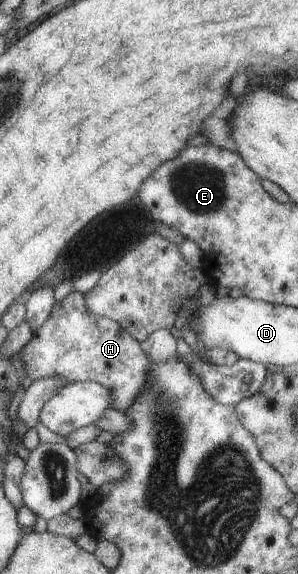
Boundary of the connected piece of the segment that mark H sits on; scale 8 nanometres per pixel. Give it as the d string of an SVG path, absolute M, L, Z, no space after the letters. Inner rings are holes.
M72 290L66 298L56 301L46 322L33 331L30 342L18 352L32 381L60 374L67 383L92 381L112 390L114 410L128 412L136 394L148 384L152 364L138 342L115 320L96 316L86 309L84 294Z

